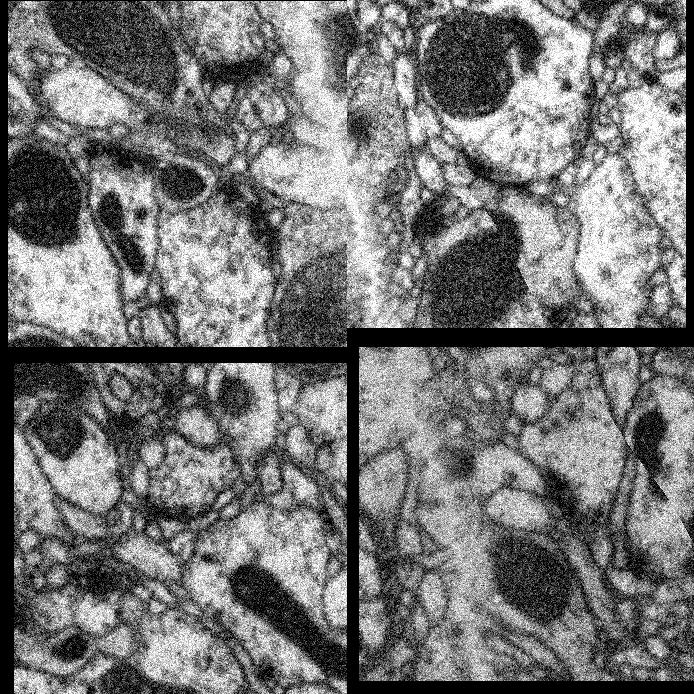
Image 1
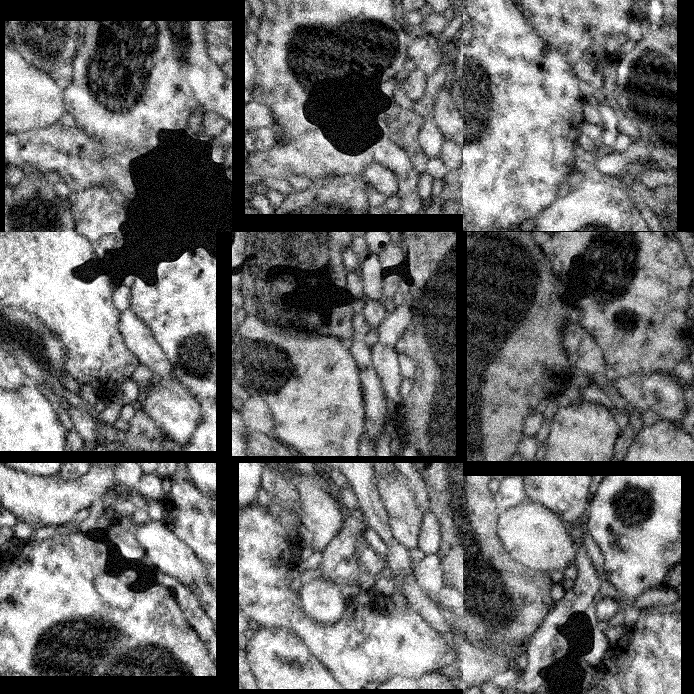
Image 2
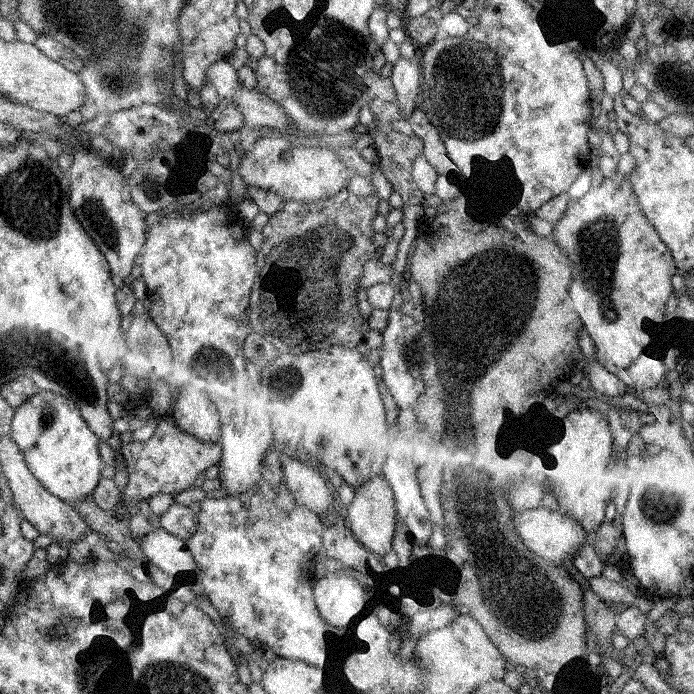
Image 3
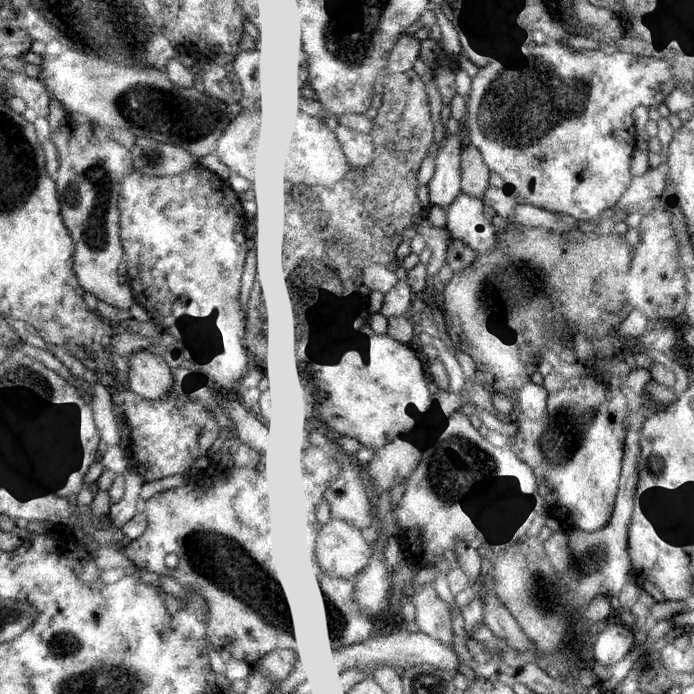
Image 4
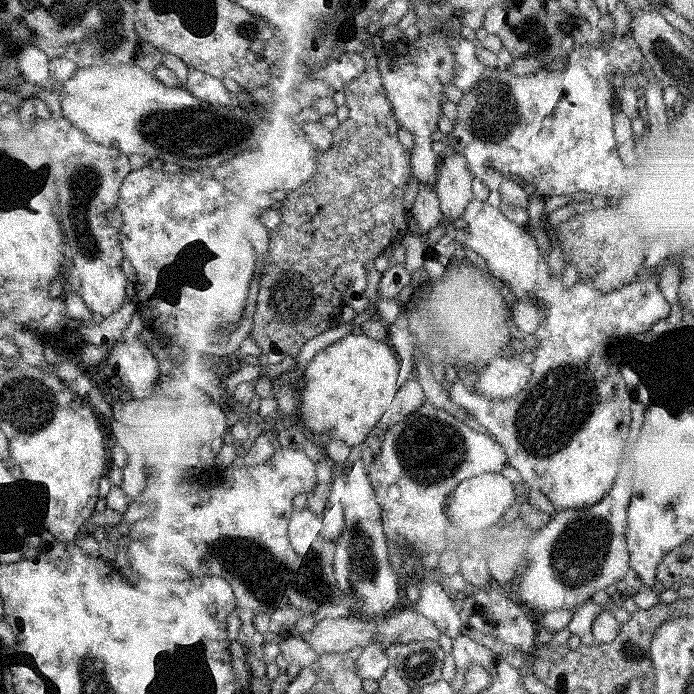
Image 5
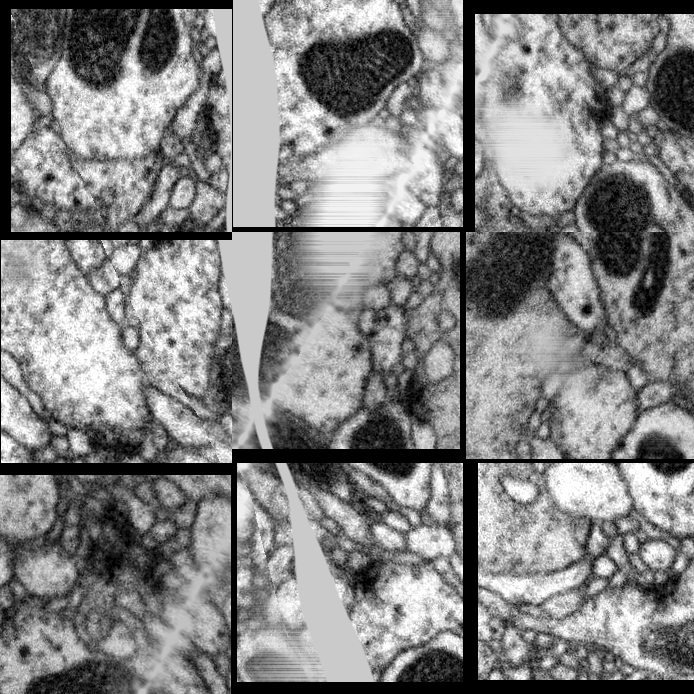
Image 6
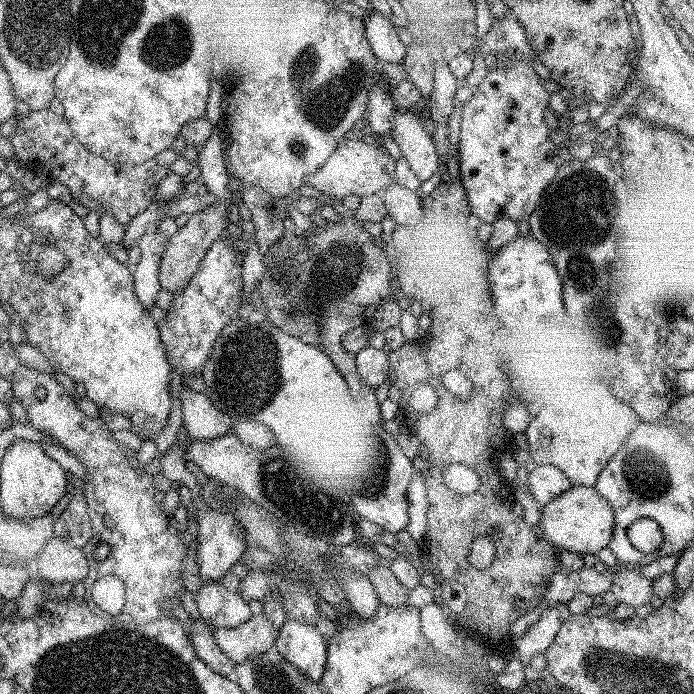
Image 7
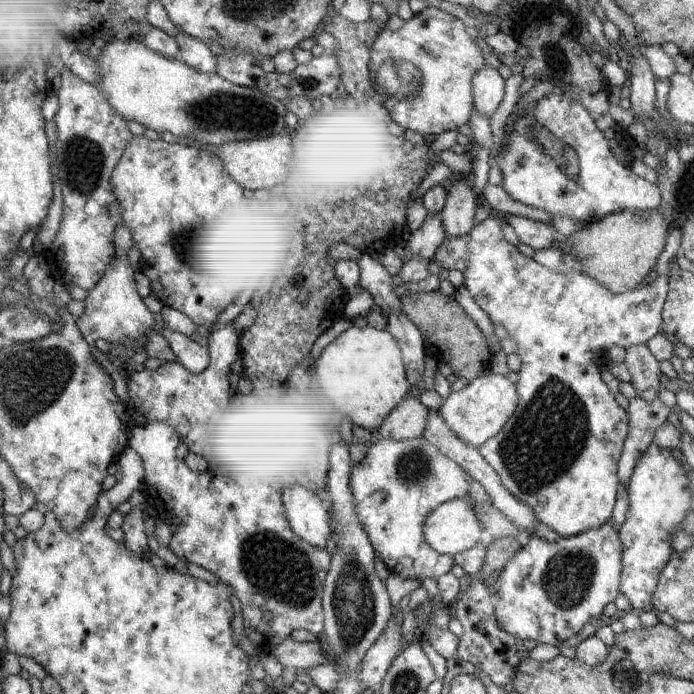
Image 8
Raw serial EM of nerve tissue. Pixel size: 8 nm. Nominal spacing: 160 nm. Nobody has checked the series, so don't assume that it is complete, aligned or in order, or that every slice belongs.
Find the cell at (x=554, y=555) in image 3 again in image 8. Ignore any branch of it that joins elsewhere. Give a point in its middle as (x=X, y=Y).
(x=455, y=526)

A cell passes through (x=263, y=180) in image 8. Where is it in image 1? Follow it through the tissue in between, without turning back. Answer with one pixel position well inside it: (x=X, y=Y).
(x=293, y=173)

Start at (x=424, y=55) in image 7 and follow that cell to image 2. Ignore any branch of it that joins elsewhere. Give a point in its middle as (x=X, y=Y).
(x=448, y=117)

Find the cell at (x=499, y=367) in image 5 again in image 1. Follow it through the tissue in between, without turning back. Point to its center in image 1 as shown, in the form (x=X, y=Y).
(x=530, y=402)

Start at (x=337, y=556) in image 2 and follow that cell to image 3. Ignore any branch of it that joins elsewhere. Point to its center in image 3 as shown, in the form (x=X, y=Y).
(x=373, y=516)

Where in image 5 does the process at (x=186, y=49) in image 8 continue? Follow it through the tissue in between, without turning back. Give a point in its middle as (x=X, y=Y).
(x=205, y=87)

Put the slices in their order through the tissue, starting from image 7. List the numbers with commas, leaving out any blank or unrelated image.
7, 6, 2, 3, 1, 4, 5, 8

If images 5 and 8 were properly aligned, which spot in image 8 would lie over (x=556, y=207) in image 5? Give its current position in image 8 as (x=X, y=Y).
(x=547, y=229)

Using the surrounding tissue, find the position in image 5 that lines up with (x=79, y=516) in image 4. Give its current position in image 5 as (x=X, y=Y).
(x=92, y=536)

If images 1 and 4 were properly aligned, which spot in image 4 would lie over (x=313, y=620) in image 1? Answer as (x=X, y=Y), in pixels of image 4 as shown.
(x=273, y=588)

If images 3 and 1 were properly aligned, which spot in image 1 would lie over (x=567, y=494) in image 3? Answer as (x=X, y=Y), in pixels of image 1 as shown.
(x=570, y=475)

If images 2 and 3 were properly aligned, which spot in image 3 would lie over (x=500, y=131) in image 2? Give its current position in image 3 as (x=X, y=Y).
(x=503, y=121)

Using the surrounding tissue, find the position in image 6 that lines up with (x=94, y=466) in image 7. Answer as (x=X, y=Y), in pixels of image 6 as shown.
(x=79, y=500)

